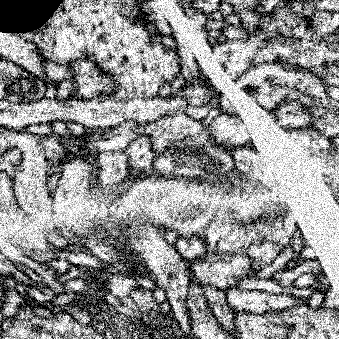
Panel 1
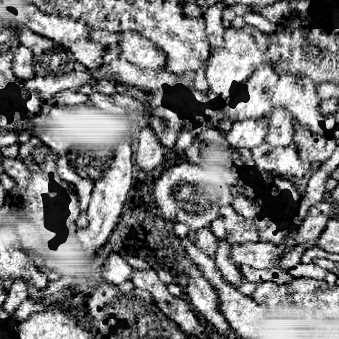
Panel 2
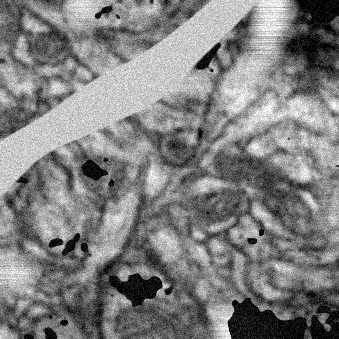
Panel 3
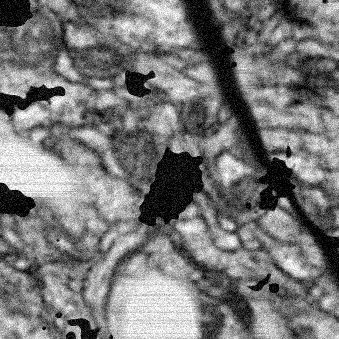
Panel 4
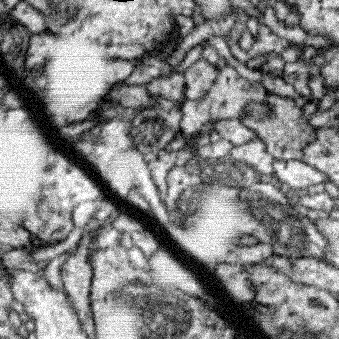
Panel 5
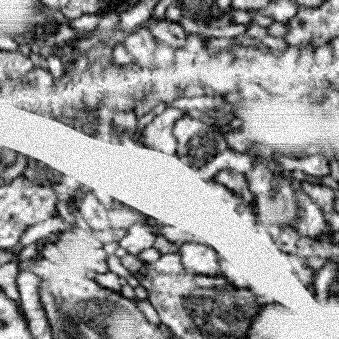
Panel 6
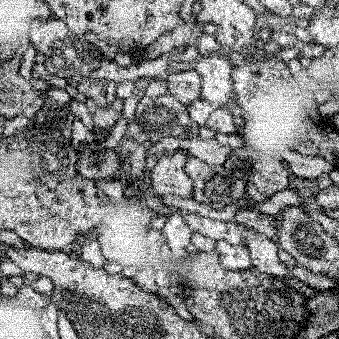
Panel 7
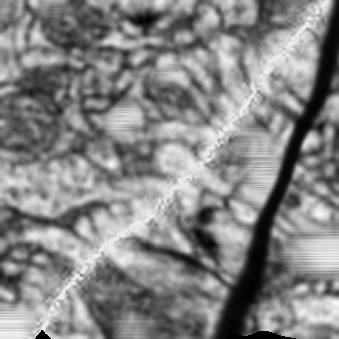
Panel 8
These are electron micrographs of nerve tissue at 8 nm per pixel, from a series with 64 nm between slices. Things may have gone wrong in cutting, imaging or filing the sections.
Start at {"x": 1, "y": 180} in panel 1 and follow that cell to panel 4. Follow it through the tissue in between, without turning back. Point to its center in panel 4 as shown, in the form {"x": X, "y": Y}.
{"x": 77, "y": 219}

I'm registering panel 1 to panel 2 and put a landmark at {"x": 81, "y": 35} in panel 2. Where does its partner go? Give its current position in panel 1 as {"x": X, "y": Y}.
{"x": 50, "y": 66}

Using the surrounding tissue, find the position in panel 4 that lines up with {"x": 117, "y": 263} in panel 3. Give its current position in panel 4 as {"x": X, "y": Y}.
{"x": 137, "y": 253}

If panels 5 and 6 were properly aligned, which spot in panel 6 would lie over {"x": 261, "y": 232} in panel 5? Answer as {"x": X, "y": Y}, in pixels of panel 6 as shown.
{"x": 258, "y": 186}

